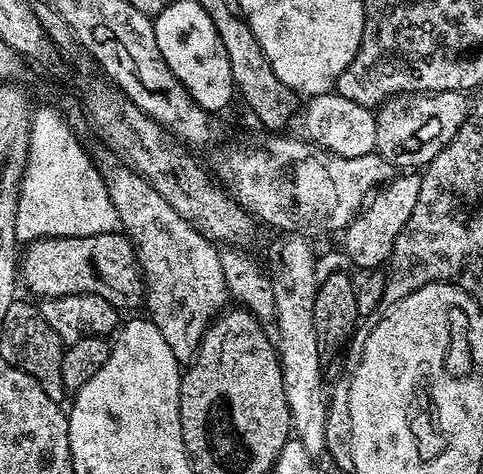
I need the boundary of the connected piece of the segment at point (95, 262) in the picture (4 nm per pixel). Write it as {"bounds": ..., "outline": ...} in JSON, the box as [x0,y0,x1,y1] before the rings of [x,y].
{"bounds":[20,231,144,311],"outline":[[[122,231],[83,237],[39,237],[21,250],[20,281],[21,284],[23,281],[38,299],[91,293],[108,299],[108,303],[112,303],[120,311],[134,309],[144,301],[144,278],[138,268],[138,253],[134,250],[134,242]]]}

